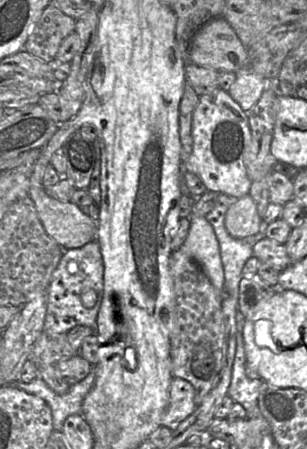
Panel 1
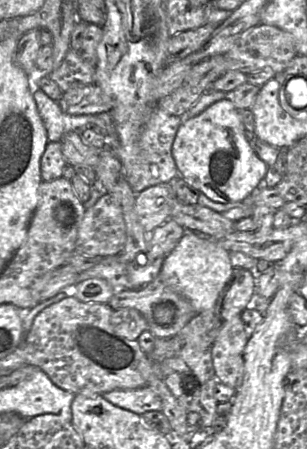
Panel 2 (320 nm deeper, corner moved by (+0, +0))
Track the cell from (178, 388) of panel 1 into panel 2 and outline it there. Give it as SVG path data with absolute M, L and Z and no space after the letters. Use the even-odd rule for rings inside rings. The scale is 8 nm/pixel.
M149 387L116 389L101 395L113 405L140 416L148 411L162 410L160 398L155 391Z

